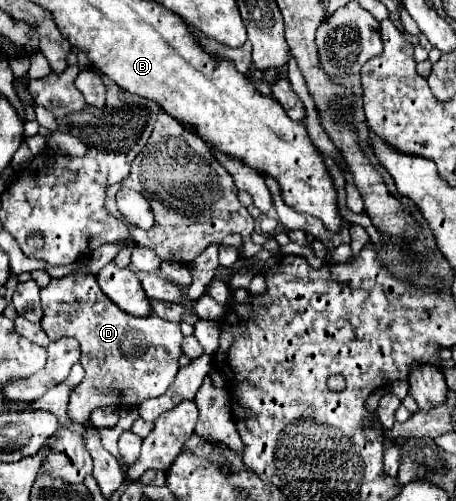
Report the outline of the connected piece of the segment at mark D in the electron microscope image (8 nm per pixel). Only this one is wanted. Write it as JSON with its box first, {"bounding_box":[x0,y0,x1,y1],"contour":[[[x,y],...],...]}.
{"bounding_box":[40,256,182,422],"contour":[[[90,256],[76,260],[76,272],[70,272],[64,278],[52,278],[50,284],[40,292],[42,308],[44,308],[44,318],[42,318],[42,328],[48,334],[50,340],[60,340],[64,336],[76,338],[82,348],[82,358],[80,364],[86,370],[84,380],[74,388],[70,394],[70,404],[68,404],[68,416],[72,422],[86,422],[96,408],[106,408],[106,406],[140,406],[146,398],[156,398],[166,392],[166,388],[172,384],[176,372],[178,372],[178,358],[182,356],[182,332],[180,324],[166,322],[160,316],[132,316],[120,310],[108,296],[104,296],[102,290],[98,290],[98,282],[94,274],[84,272]]]}

